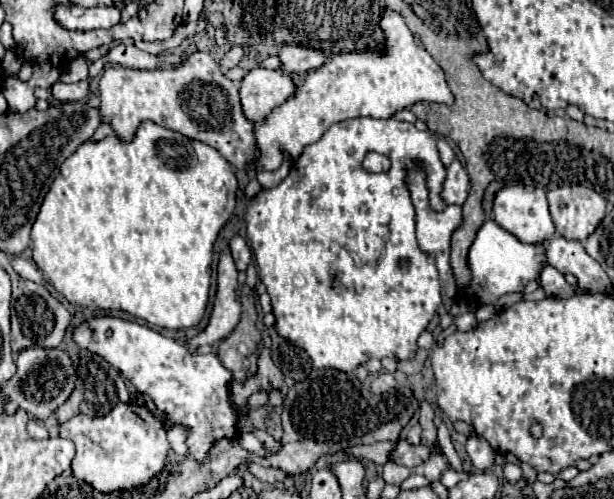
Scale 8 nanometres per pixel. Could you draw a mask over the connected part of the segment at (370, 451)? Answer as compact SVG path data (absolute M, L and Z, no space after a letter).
M383 441L383 443L373 443L373 445L361 445L361 447L353 447L349 449L347 453L353 455L353 457L363 457L363 459L369 459L373 463L379 463L379 465L385 465L391 457L391 451L395 449L395 441Z

